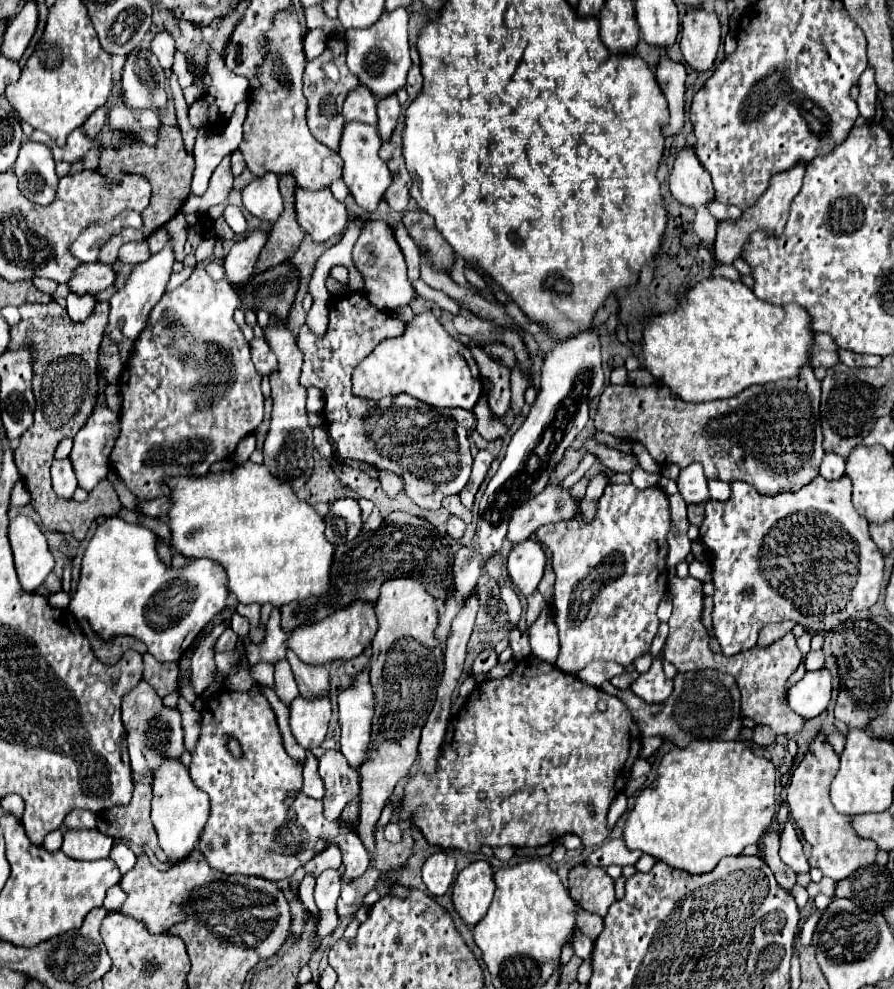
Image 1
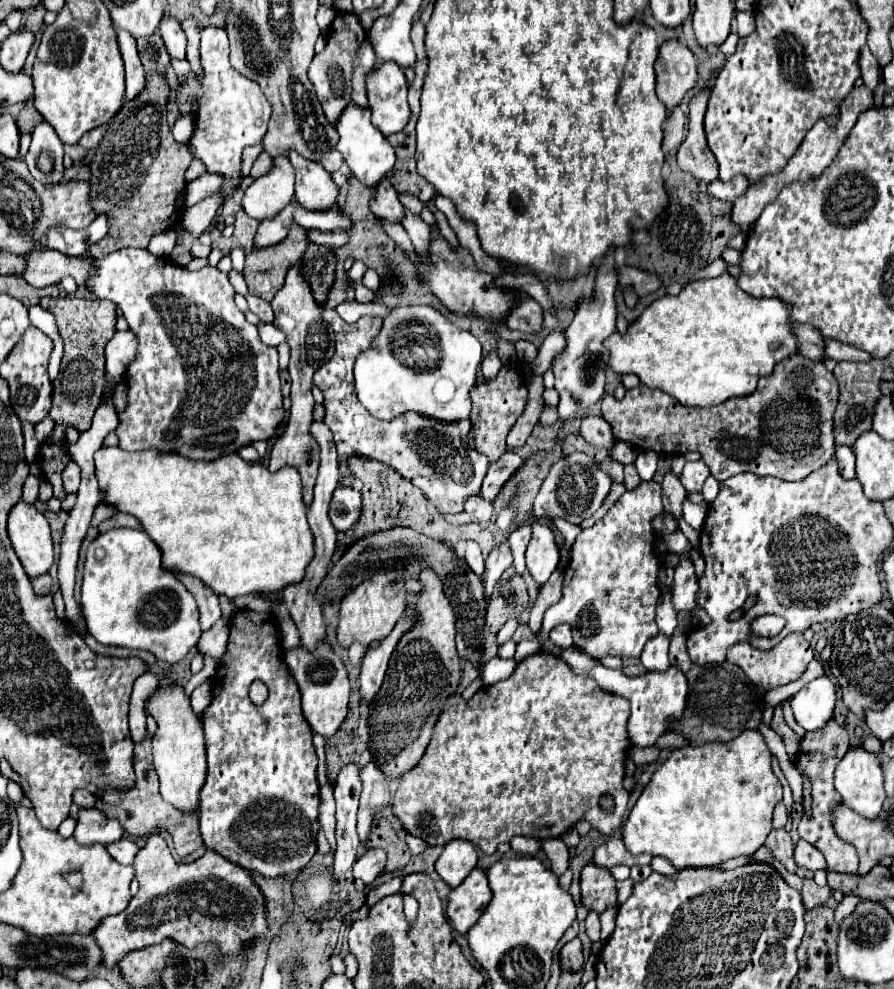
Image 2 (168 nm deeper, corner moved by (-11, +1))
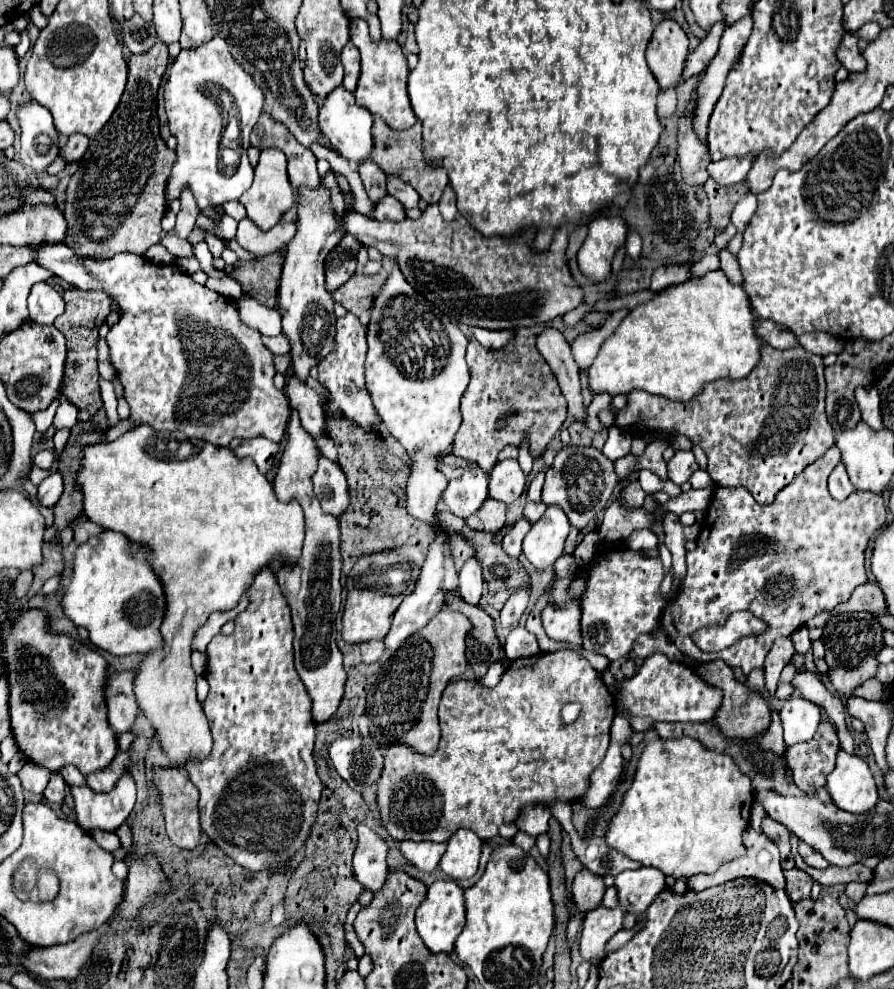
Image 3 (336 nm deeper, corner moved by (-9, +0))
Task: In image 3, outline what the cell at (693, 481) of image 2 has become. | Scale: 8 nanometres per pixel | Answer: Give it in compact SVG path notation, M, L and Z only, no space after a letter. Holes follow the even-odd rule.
M676 451L676 455L668 461L668 477L676 485L686 483L694 471L698 471L698 463L692 451Z

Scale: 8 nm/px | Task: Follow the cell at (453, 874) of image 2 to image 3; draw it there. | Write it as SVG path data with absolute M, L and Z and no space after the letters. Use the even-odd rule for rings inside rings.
M460 829L448 839L446 853L442 855L440 869L454 881L470 879L478 871L482 841L468 829Z

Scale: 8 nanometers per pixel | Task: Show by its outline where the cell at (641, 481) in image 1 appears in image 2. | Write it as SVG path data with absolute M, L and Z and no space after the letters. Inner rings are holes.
M640 451L634 464L643 481L651 481L653 479L659 459L660 455L653 451Z

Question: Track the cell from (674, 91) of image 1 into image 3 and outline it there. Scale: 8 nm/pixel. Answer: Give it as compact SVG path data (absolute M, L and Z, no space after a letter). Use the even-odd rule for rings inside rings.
M664 19L650 39L646 61L652 69L660 89L668 89L680 83L682 71L688 59L688 37L680 25L672 19Z

